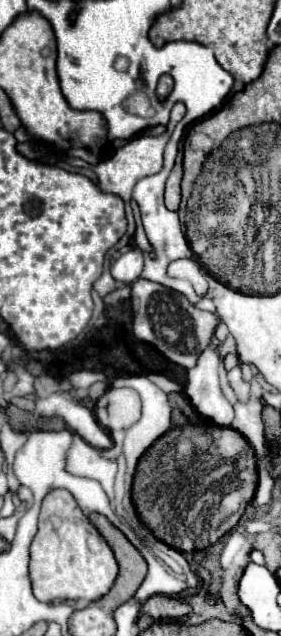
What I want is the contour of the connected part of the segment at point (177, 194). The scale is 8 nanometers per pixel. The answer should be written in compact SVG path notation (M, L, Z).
M179 153L175 167L167 179L167 187L165 187L165 205L171 211L177 211L179 201L181 201L181 175L183 175L183 165L181 165L181 153Z

